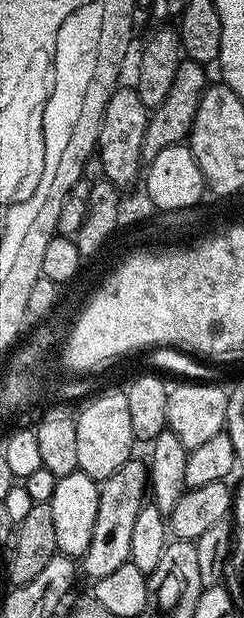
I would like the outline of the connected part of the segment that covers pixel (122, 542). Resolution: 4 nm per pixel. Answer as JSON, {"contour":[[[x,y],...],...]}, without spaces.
{"contour":[[[132,460],[125,463],[113,476],[102,479],[97,500],[97,521],[93,523],[93,540],[85,548],[81,570],[91,580],[110,576],[121,564],[131,561],[129,540],[133,540],[133,520],[145,505],[149,494],[149,466],[146,461]]]}

